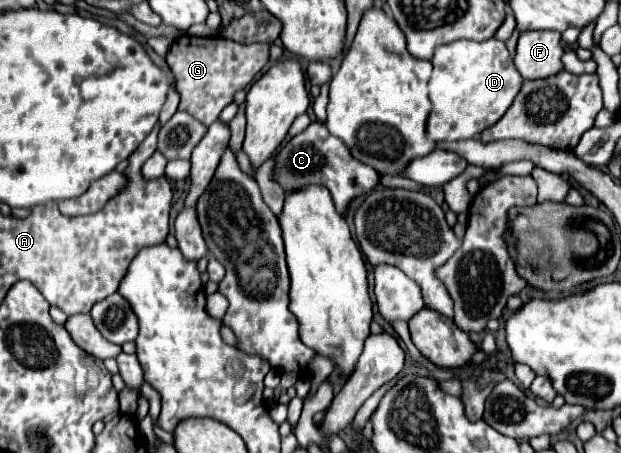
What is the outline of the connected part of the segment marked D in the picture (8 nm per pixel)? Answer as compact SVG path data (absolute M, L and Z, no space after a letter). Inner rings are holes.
M496 38L486 42L456 40L440 46L434 52L432 64L434 72L428 82L432 110L426 122L426 134L434 142L468 140L482 134L482 130L504 116L522 84L522 76L514 68L506 44Z

